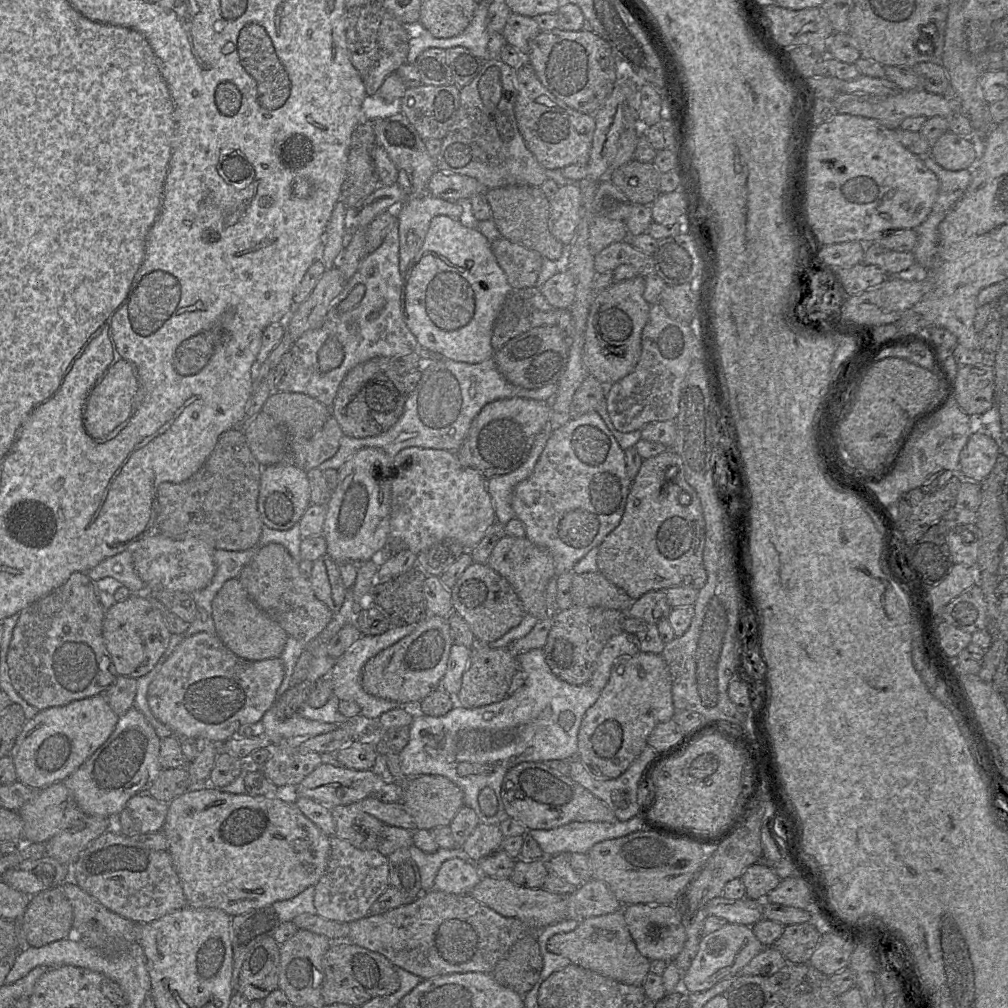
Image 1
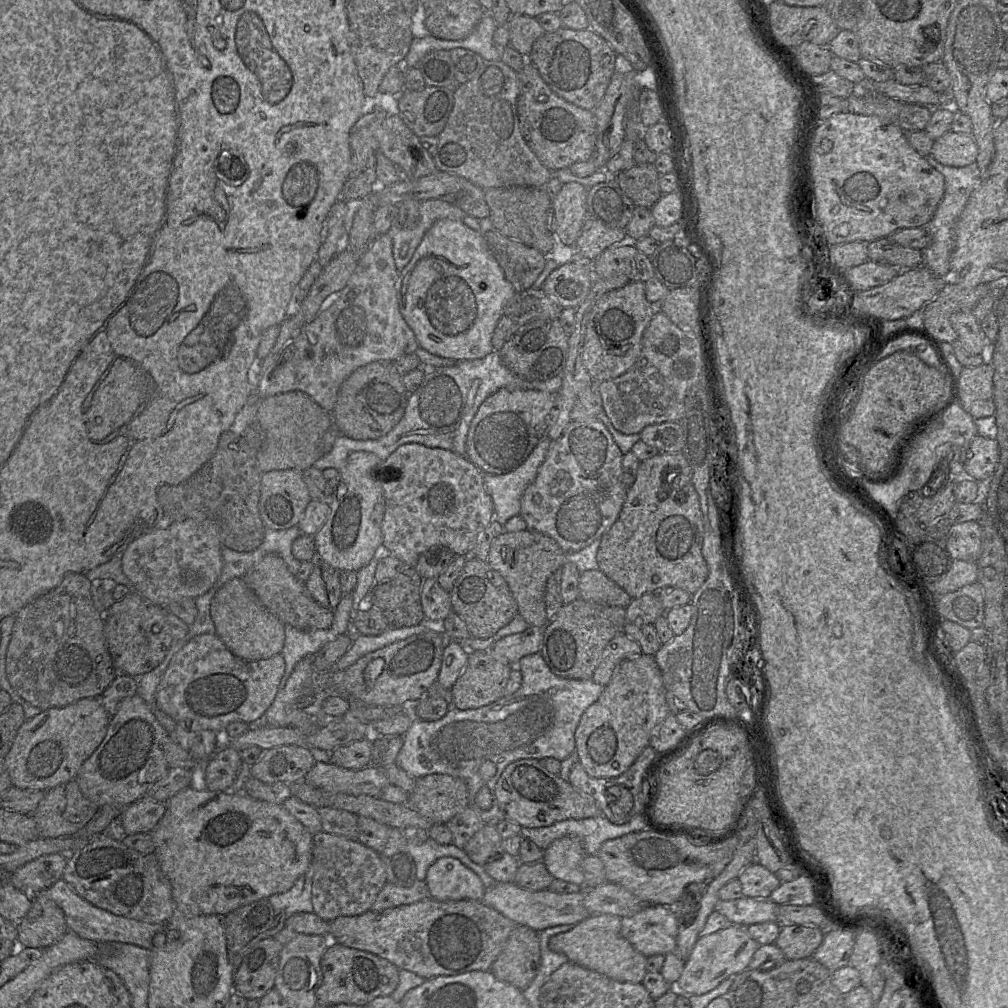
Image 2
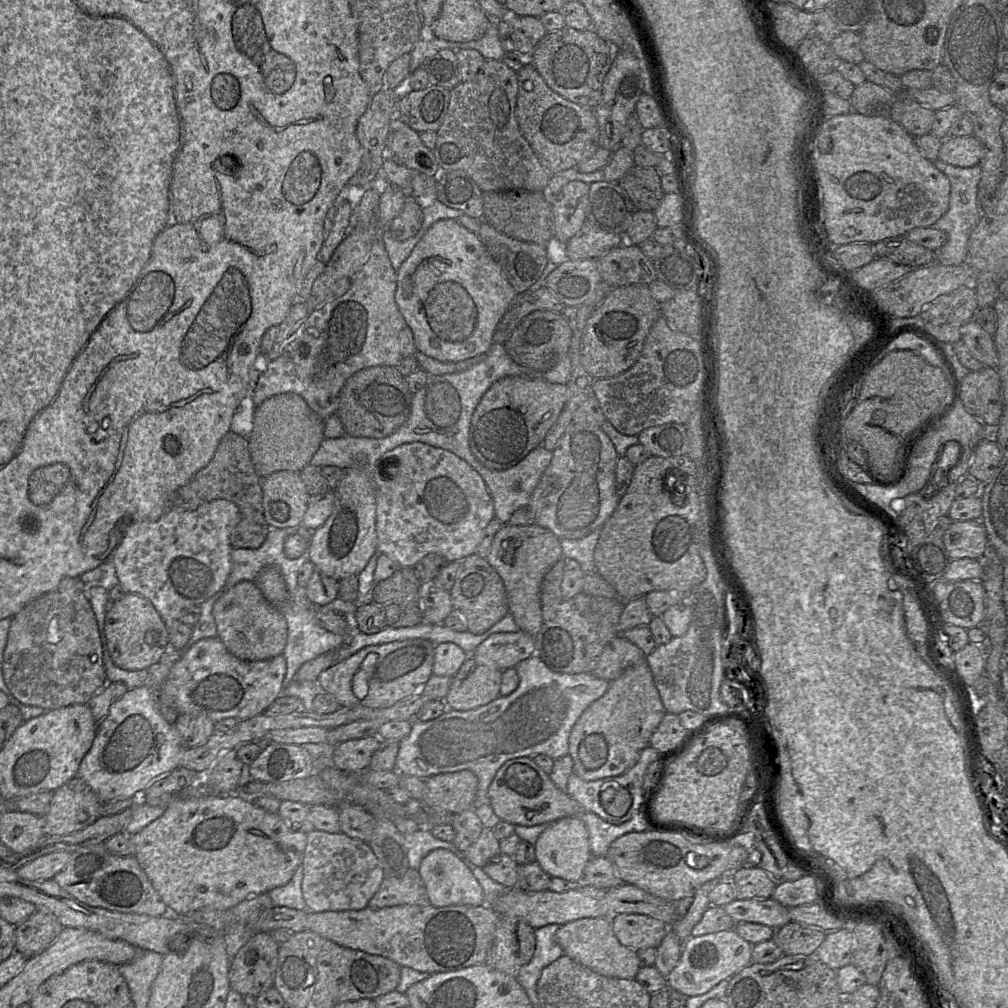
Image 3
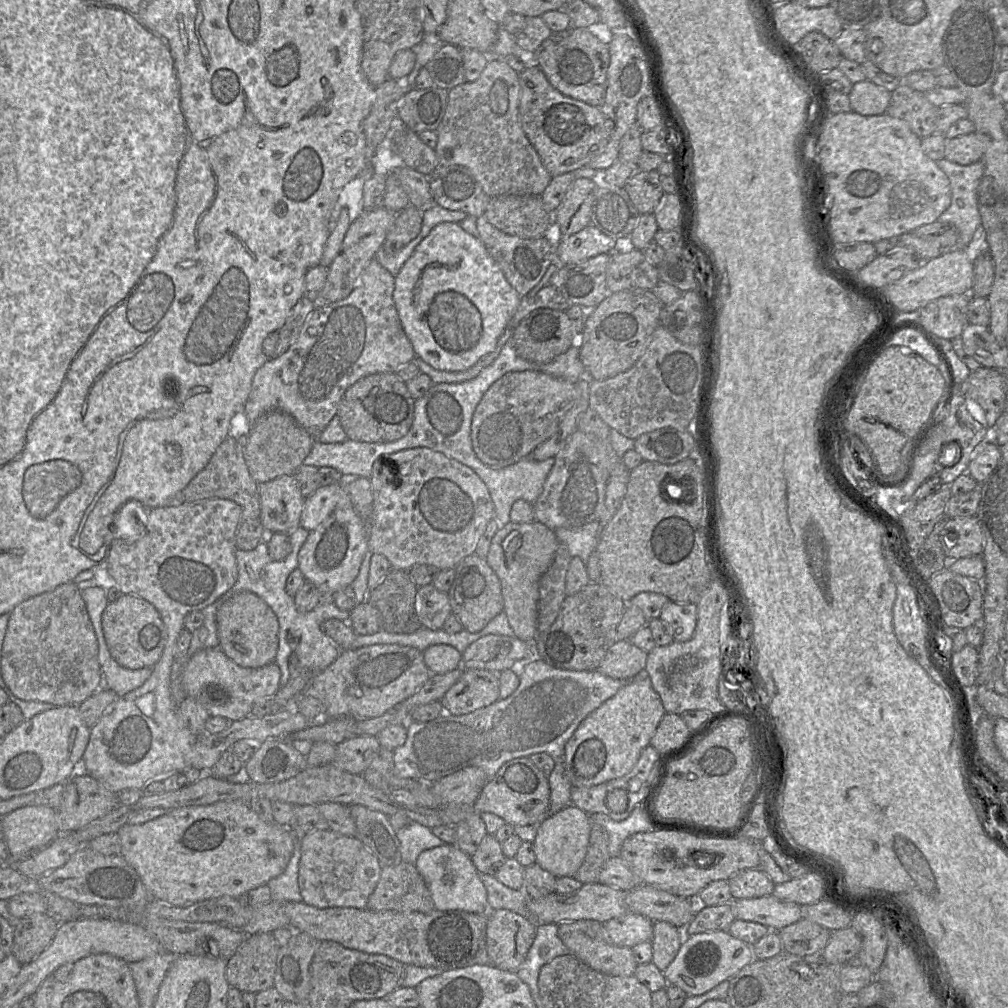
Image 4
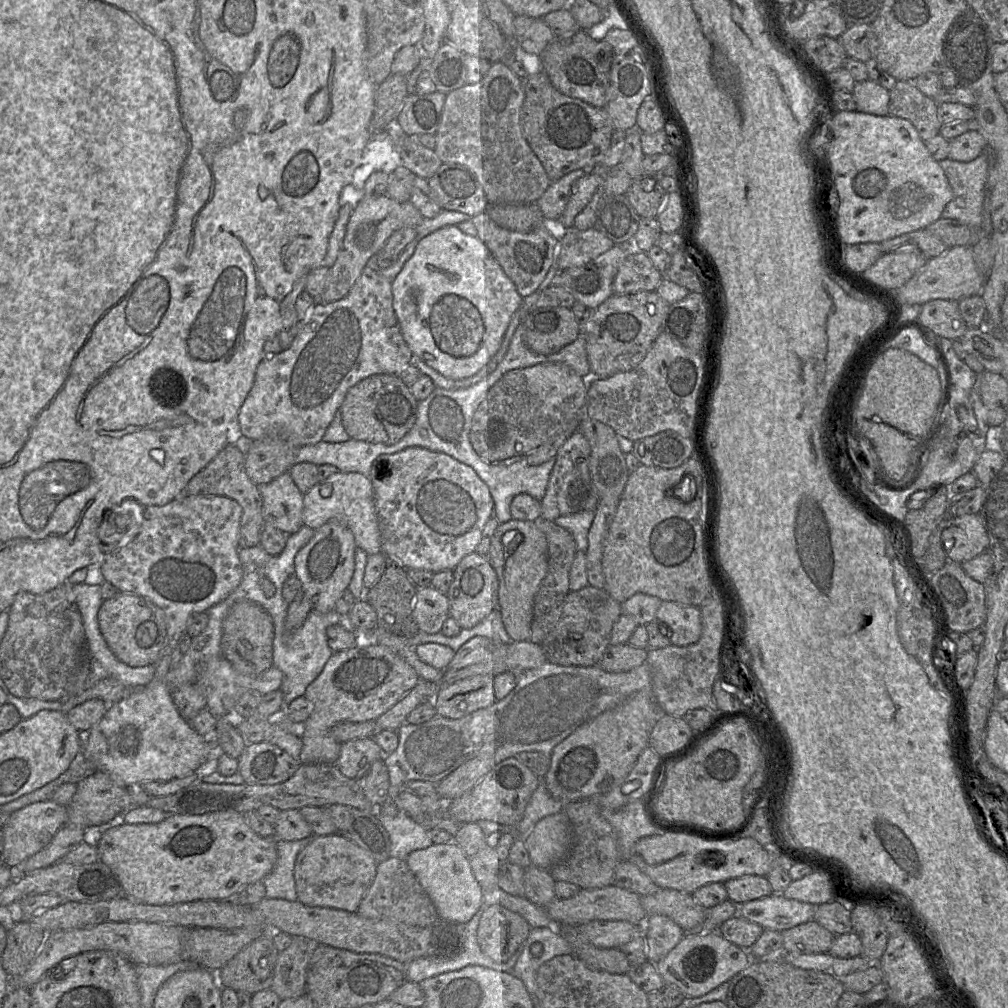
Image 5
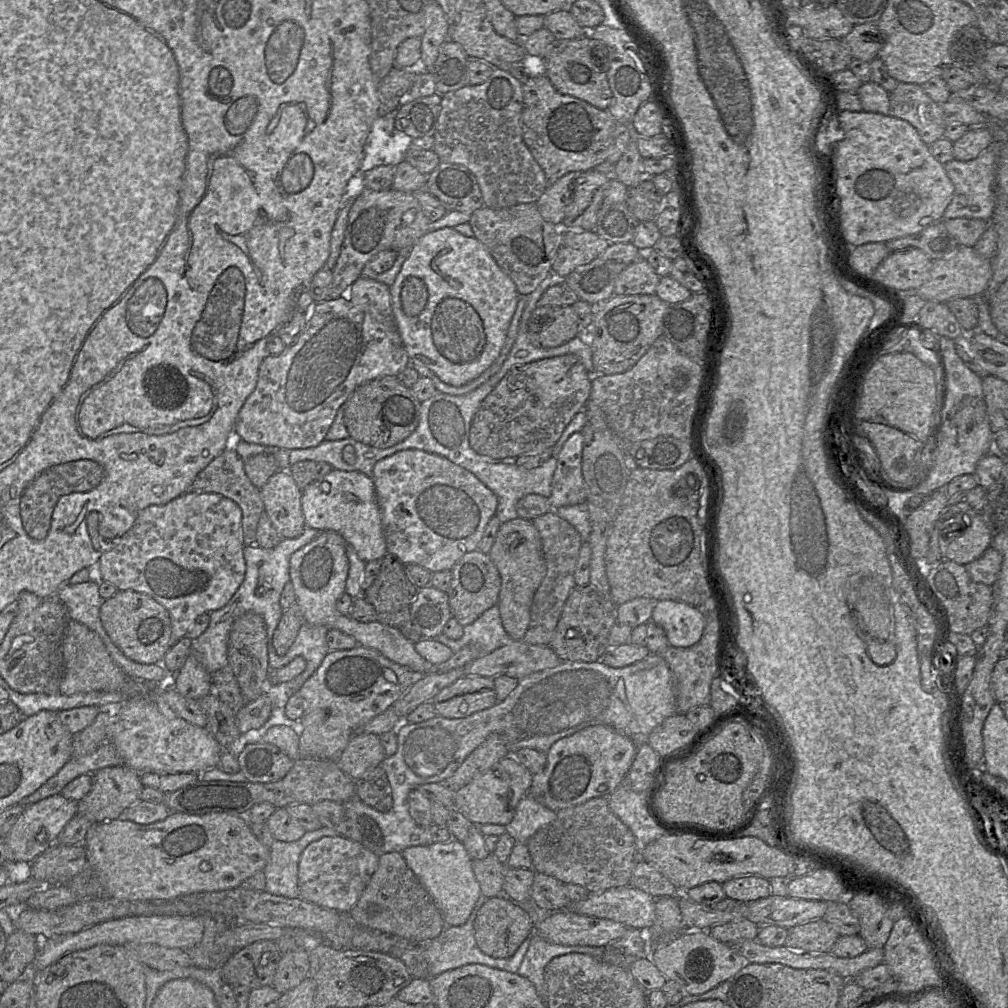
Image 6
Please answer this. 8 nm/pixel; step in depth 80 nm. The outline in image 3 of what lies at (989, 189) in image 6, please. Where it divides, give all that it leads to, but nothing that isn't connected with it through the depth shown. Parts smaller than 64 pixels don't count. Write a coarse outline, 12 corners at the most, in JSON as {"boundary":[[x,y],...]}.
{"boundary":[[932,162],[951,185],[949,208],[933,225],[947,242],[935,251],[943,265],[966,262],[981,218],[982,170]]}

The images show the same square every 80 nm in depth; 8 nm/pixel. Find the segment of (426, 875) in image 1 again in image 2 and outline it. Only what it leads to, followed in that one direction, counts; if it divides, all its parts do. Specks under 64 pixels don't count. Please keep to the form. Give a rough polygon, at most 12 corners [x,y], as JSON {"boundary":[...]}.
{"boundary":[[429,837],[422,844],[407,843],[424,881],[429,867],[451,856],[474,871],[485,888],[496,881],[453,843],[442,845]]}

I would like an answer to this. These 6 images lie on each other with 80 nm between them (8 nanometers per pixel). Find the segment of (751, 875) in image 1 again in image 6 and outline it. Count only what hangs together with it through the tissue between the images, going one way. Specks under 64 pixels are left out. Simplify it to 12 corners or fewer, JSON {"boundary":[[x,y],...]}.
{"boundary":[[741,876],[721,884],[726,897],[749,903],[771,895],[769,880]]}

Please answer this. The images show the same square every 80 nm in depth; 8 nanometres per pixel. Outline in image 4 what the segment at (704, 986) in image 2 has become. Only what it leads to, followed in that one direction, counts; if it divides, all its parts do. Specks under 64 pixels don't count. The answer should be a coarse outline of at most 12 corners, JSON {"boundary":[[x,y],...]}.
{"boundary":[[727,931],[684,935],[663,972],[703,995],[753,962]]}

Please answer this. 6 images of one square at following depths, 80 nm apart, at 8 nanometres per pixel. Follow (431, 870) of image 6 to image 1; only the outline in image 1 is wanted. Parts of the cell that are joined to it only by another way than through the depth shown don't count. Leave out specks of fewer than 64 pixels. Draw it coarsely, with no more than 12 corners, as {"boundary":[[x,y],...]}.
{"boundary":[[450,858],[434,889],[469,894],[482,876],[477,865]]}

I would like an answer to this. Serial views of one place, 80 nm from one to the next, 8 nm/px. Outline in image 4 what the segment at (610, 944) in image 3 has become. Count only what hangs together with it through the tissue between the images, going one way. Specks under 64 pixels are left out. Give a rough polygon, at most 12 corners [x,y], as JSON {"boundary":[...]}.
{"boundary":[[603,923],[558,924],[571,954],[596,971],[632,976],[632,949],[613,944]]}

